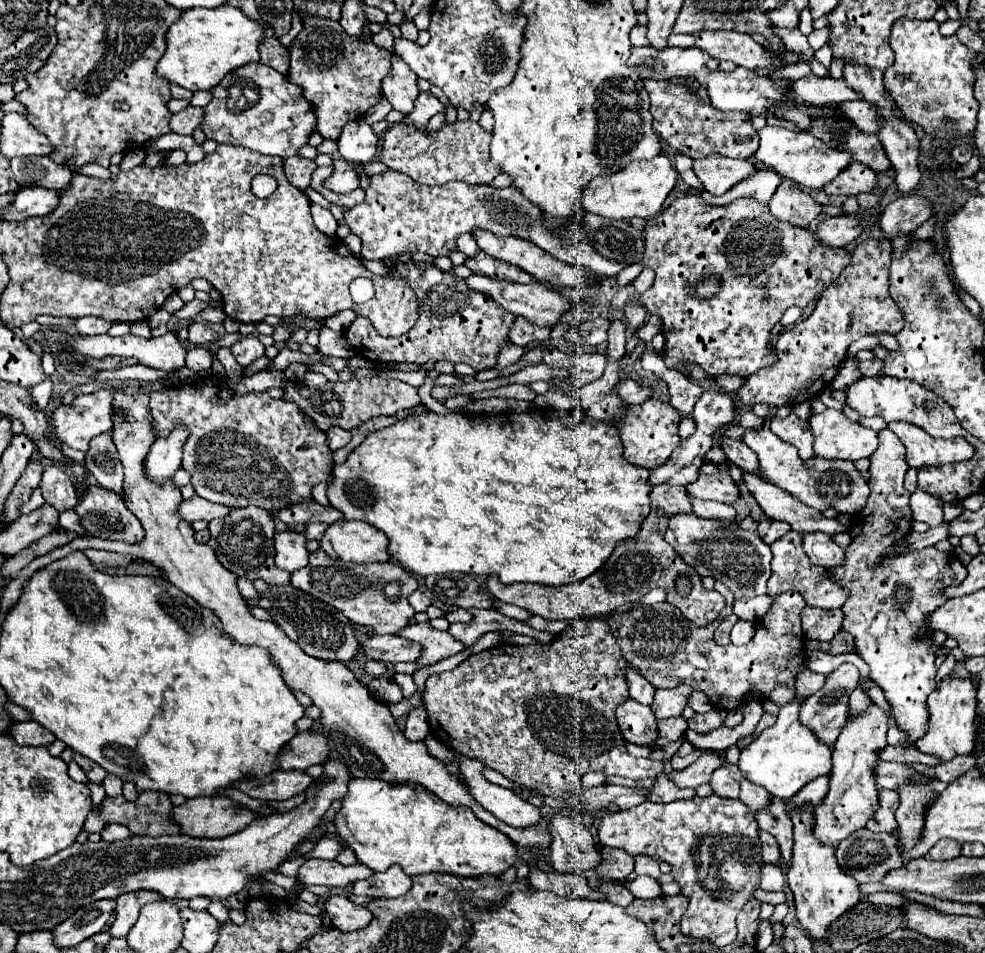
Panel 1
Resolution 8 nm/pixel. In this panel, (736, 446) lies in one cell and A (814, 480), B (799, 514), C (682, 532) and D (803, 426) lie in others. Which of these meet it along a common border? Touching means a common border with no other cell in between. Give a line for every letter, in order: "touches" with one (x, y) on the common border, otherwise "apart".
A: touches (755, 455)
B: touches (752, 473)
C: apart
D: apart

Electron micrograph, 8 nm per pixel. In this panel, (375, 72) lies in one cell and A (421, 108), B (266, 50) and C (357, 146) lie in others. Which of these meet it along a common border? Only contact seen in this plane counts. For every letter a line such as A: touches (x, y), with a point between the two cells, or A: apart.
A: apart
B: touches (288, 62)
C: touches (345, 124)

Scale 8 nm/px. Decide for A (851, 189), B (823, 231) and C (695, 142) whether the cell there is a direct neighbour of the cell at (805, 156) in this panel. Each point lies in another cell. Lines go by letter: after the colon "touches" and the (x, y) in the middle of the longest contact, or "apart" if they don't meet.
A: touches (838, 175)
B: apart
C: touches (758, 142)

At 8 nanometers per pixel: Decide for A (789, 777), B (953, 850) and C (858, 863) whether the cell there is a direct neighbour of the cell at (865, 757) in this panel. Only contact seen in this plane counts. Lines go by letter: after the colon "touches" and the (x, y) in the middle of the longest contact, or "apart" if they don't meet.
A: touches (831, 761)
B: apart
C: touches (851, 833)

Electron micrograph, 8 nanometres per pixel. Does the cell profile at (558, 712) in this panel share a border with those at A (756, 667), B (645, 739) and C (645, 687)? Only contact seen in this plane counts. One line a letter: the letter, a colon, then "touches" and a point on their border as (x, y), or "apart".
A: touches (618, 642)
B: touches (617, 720)
C: touches (627, 682)

